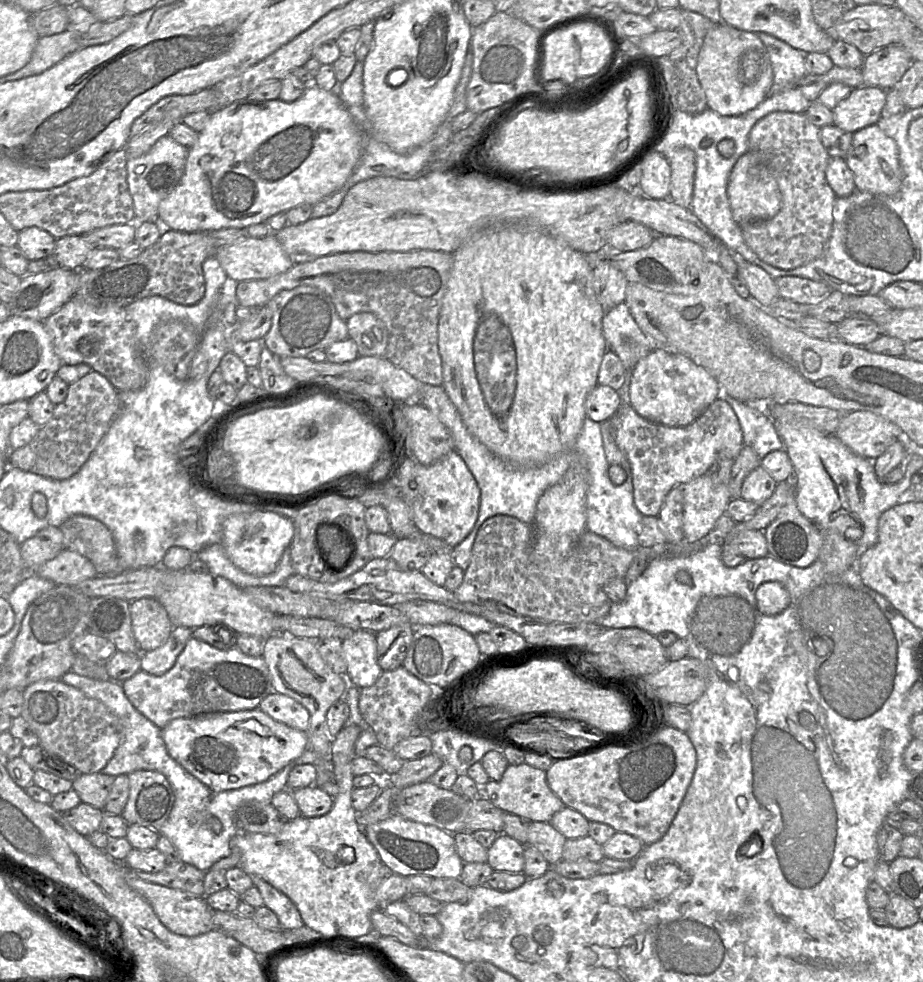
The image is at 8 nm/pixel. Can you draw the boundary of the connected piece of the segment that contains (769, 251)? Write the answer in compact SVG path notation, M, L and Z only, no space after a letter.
M774 111L754 124L748 146L776 178L782 194L782 207L770 219L742 225L745 243L761 260L784 270L820 257L831 235L837 196L825 177L830 156L821 143L819 127L804 113Z

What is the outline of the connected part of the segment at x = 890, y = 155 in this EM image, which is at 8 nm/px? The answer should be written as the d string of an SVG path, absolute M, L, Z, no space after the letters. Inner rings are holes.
M877 124L853 132L852 143L845 161L853 173L856 190L883 195L893 195L899 191L903 171L899 161L898 146Z

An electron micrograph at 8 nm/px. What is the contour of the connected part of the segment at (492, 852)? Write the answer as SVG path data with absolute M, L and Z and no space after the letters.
M501 833L488 848L487 863L493 871L524 873L524 848L514 838Z

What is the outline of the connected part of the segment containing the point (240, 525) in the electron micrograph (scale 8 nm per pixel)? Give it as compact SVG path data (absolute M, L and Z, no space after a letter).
M256 510L228 517L223 524L221 544L236 567L253 576L265 576L276 569L284 550L291 545L294 530L291 519L267 510Z

